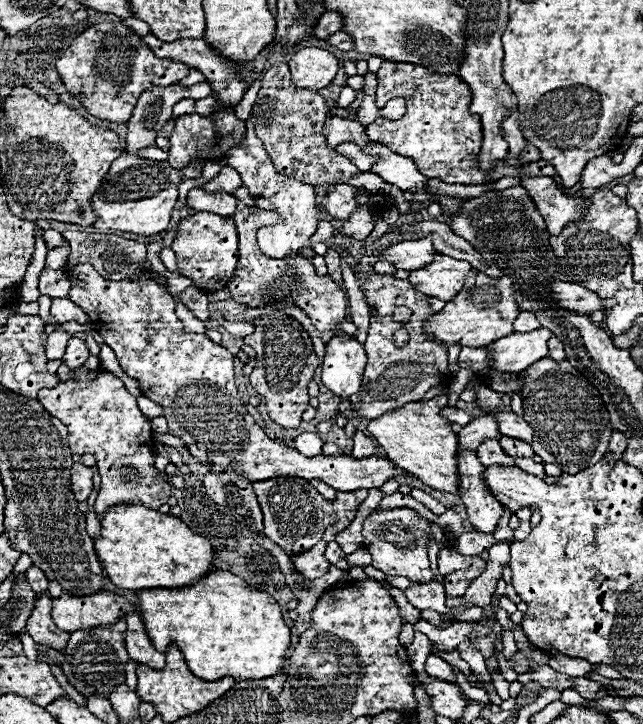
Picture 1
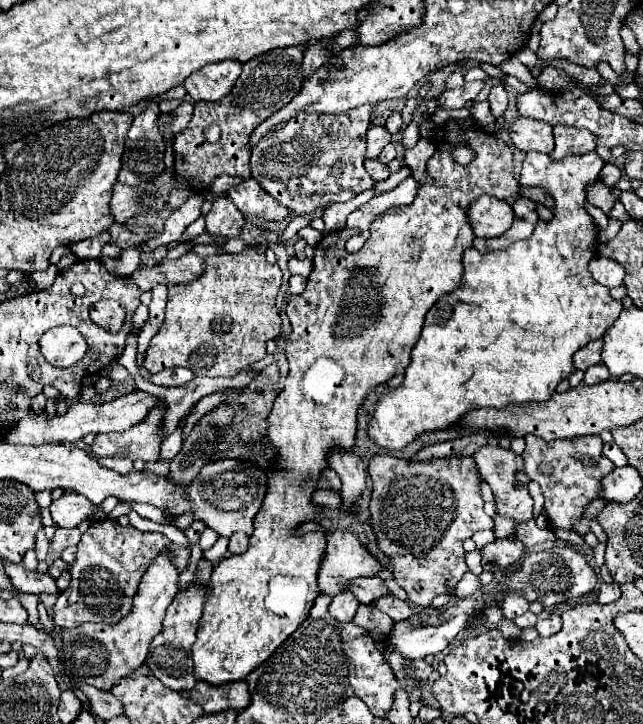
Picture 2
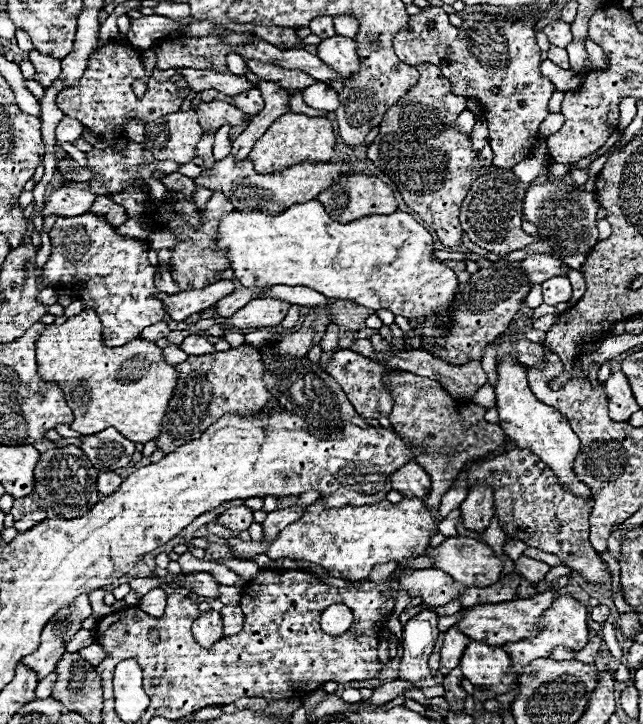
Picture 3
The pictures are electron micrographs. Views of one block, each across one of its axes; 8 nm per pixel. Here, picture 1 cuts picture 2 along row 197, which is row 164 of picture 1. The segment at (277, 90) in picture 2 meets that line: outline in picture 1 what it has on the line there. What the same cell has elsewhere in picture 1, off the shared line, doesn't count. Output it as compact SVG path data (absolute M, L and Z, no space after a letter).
M214 110L210 116L200 116L200 114L184 114L176 120L170 144L172 148L168 150L167 161L174 169L186 167L192 160L214 160L222 158L228 154L230 148L238 146L244 138L246 132L246 122L238 120L234 110Z

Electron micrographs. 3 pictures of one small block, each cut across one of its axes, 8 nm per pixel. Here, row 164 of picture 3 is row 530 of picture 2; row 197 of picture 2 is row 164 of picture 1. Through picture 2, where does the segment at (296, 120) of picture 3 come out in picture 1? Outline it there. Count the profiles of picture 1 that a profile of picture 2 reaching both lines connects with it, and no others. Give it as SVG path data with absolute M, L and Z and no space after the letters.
M384 60L382 68L376 72L378 90L376 106L384 108L390 98L404 96L408 110L400 120L388 120L380 116L370 126L366 134L374 142L390 146L396 154L408 156L416 162L418 170L428 178L440 178L450 184L484 184L500 180L502 176L556 176L552 164L545 160L531 162L525 166L510 166L506 160L496 162L488 172L482 172L478 166L478 156L482 148L482 120L478 114L470 114L468 106L472 102L470 86L458 76L434 74L424 66L408 62L388 62Z

